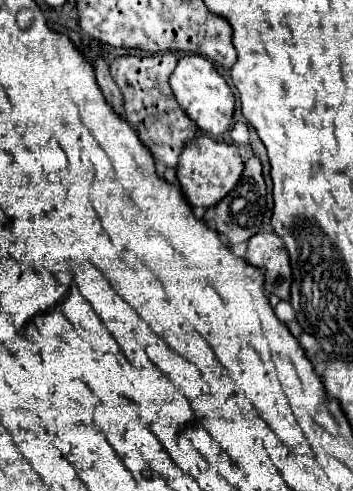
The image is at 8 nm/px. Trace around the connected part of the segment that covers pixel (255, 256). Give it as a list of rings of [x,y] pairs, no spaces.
[[[275,232],[251,236],[245,260],[255,268],[265,270],[265,288],[271,294],[279,296],[281,300],[289,300],[291,264],[287,248],[279,240],[279,236],[275,236]]]

